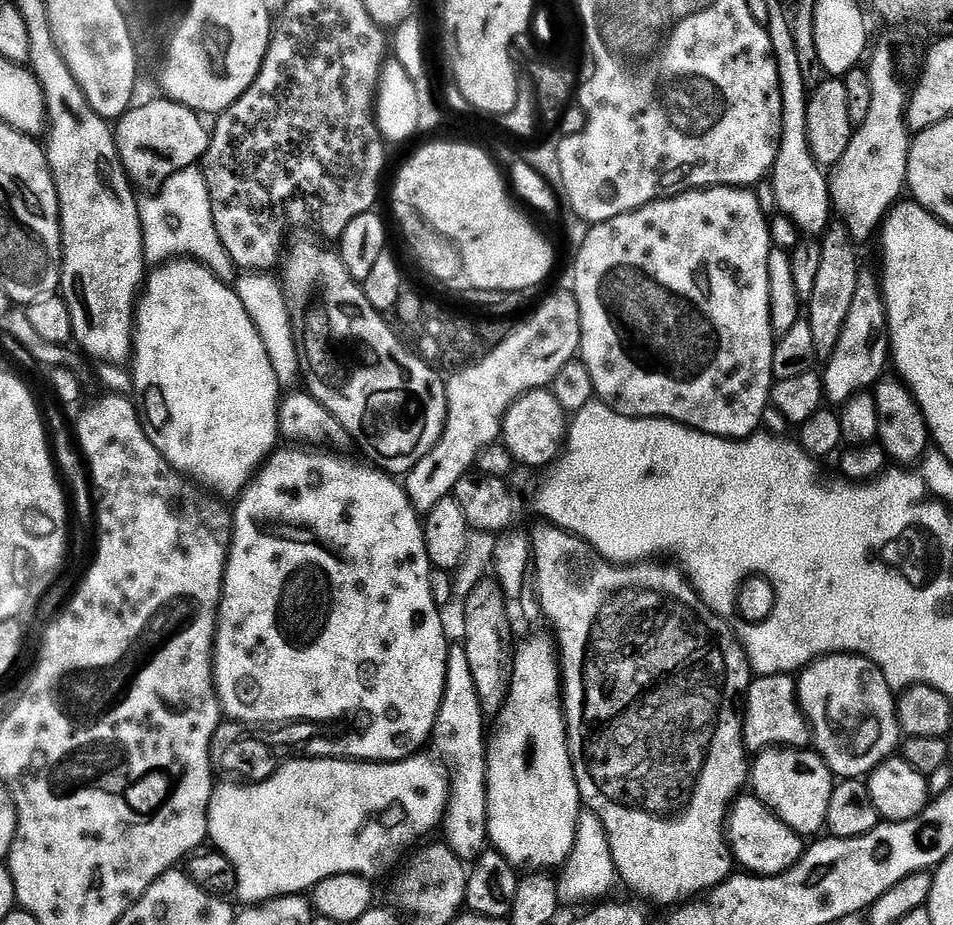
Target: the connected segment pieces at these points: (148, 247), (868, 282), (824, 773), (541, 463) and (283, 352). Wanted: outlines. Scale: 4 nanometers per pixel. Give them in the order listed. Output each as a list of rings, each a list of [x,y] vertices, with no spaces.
[[[189,170],[174,174],[140,209],[140,227],[144,229],[144,258],[149,265],[163,266],[187,258],[211,270],[223,284],[235,285],[236,264],[226,254],[218,238],[212,217],[212,203],[203,171]]]
[[[868,270],[861,271],[858,286],[854,290],[854,302],[850,302],[850,314],[846,314],[846,326],[842,326],[842,338],[838,338],[838,346],[834,346],[834,354],[826,361],[822,379],[827,403],[832,406],[843,406],[851,396],[871,389],[881,376],[885,375],[884,363],[890,360],[890,344],[886,337],[888,330],[888,305],[884,302],[884,290],[881,281]]]
[[[766,748],[750,764],[751,791],[783,824],[804,838],[815,837],[815,832],[827,825],[833,787],[832,771],[815,750]]]
[[[551,390],[527,392],[508,407],[502,421],[502,442],[521,465],[547,469],[561,455],[569,427],[569,417]]]
[[[244,274],[235,285],[244,309],[250,314],[262,342],[266,346],[266,354],[274,366],[274,374],[281,386],[292,384],[302,372],[302,356],[298,351],[298,336],[294,331],[294,321],[290,311],[290,301],[285,289],[268,274]]]

